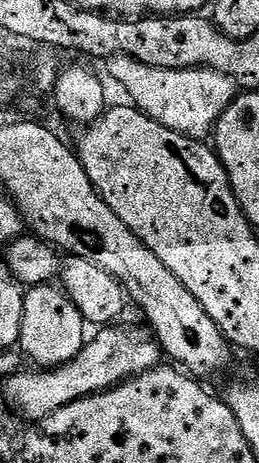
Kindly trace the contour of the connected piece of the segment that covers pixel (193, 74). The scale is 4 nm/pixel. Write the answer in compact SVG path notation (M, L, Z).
M129 55L109 56L103 65L104 74L123 87L134 108L169 130L185 134L193 140L206 140L214 132L223 111L239 95L237 81L213 69L151 67Z

